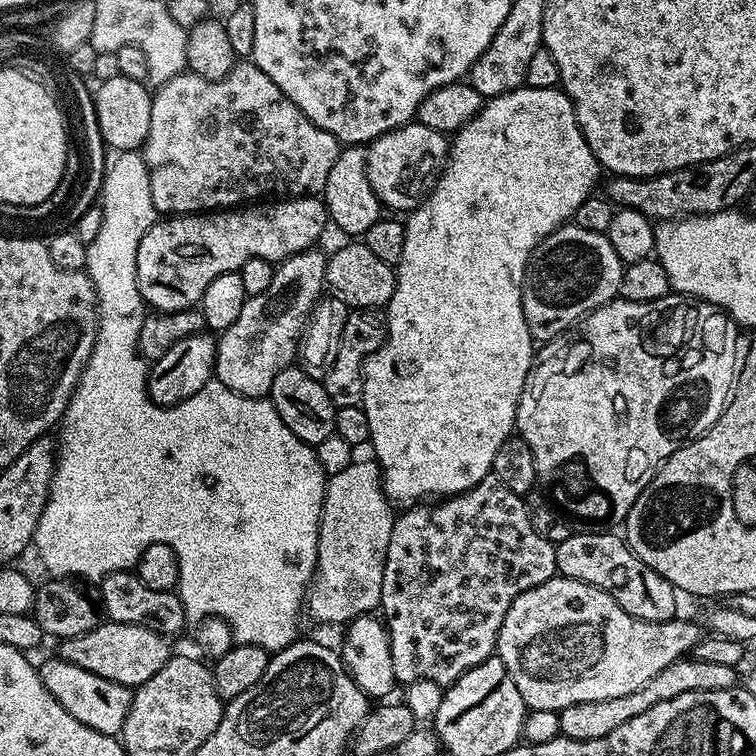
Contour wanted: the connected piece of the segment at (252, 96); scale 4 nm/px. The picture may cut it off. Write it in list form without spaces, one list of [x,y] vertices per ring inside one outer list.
[[[237,62],[224,78],[217,80],[207,80],[198,74],[190,71],[182,71],[174,78],[159,85],[155,89],[150,106],[150,130],[142,145],[142,155],[148,173],[150,174],[150,198],[154,202],[157,213],[160,214],[195,214],[198,212],[207,212],[209,210],[228,210],[233,206],[243,205],[245,202],[256,202],[261,198],[287,198],[290,196],[316,196],[323,193],[326,186],[326,177],[330,174],[330,169],[338,158],[342,145],[340,141],[334,138],[334,134],[326,134],[274,82],[270,82],[270,77],[262,74],[262,70],[257,64],[251,62]]]

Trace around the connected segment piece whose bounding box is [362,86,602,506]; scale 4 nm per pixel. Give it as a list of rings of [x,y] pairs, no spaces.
[[[521,86],[513,92],[485,99],[480,113],[451,137],[447,161],[434,180],[436,185],[431,185],[420,204],[407,213],[408,220],[403,221],[406,242],[402,242],[402,258],[394,268],[396,289],[386,305],[386,339],[383,346],[370,354],[364,363],[362,407],[370,422],[370,448],[376,451],[374,460],[380,465],[384,493],[393,505],[412,506],[429,498],[457,496],[459,492],[478,486],[478,482],[485,480],[491,473],[498,446],[502,446],[502,442],[513,435],[518,398],[534,359],[534,341],[522,310],[524,268],[528,265],[532,251],[551,232],[569,223],[575,217],[578,206],[582,206],[582,202],[586,202],[586,198],[597,191],[596,183],[600,175],[600,163],[578,126],[572,99],[559,87],[538,90]]]

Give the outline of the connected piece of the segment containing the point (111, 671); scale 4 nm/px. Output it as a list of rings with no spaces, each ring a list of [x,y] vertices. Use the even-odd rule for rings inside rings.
[[[108,620],[97,624],[94,630],[86,634],[60,640],[58,656],[66,662],[74,662],[74,666],[82,666],[82,670],[90,670],[90,674],[98,674],[98,678],[110,678],[110,682],[118,682],[135,690],[150,682],[150,678],[154,678],[154,674],[166,666],[170,655],[168,644],[165,637],[159,636],[154,630],[146,630],[146,626]]]

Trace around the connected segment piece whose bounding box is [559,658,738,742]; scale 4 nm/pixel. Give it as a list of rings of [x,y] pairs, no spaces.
[[[681,658],[670,662],[666,670],[662,670],[646,686],[634,690],[630,694],[622,694],[622,698],[610,698],[598,702],[582,702],[574,706],[566,706],[560,714],[560,735],[571,740],[590,742],[594,738],[606,738],[618,726],[630,722],[630,718],[638,718],[650,710],[650,706],[658,706],[658,702],[670,702],[670,698],[678,698],[678,694],[690,694],[698,690],[726,690],[737,687],[738,674],[736,668],[730,666],[717,666],[714,662],[702,662],[691,658]]]

